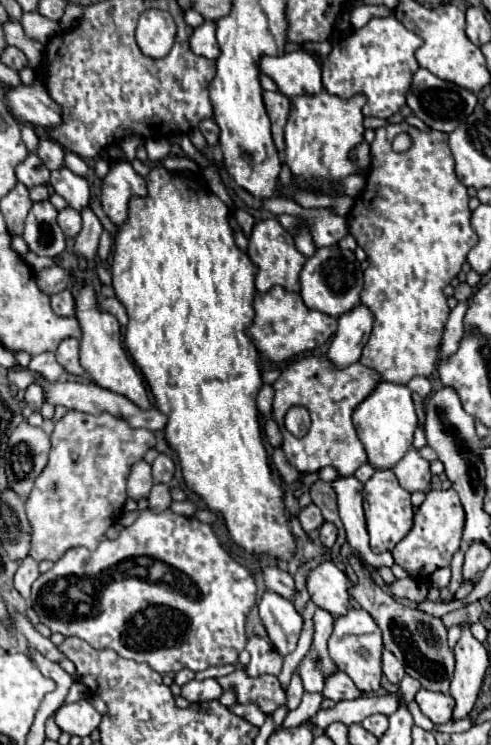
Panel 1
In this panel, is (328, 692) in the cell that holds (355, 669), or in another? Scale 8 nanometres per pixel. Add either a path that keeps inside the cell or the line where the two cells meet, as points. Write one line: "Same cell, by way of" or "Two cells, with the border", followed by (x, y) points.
Two cells, with the border (338, 671), (347, 674), (363, 694)

